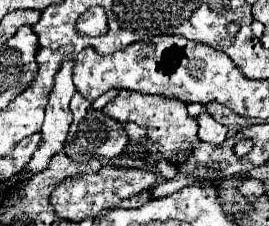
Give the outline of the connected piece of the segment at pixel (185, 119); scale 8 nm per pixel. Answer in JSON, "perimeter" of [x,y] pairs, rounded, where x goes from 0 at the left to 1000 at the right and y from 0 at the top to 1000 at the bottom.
{"perimeter":[[[446,403],[439,429],[424,429],[387,482],[387,509],[409,509],[454,544],[506,544],[506,553],[543,553],[550,584],[543,597],[546,633],[543,659],[554,686],[543,721],[572,730],[587,695],[625,704],[632,721],[662,730],[699,695],[699,668],[714,642],[729,642],[736,597],[736,562],[729,535],[714,518],[699,518],[691,500],[691,465],[654,447],[654,438],[625,438],[625,429],[595,429],[595,420],[528,420],[506,403]]]}

